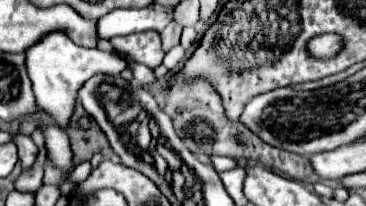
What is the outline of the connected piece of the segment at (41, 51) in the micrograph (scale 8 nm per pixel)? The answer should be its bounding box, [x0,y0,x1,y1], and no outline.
[26,30,126,126]

